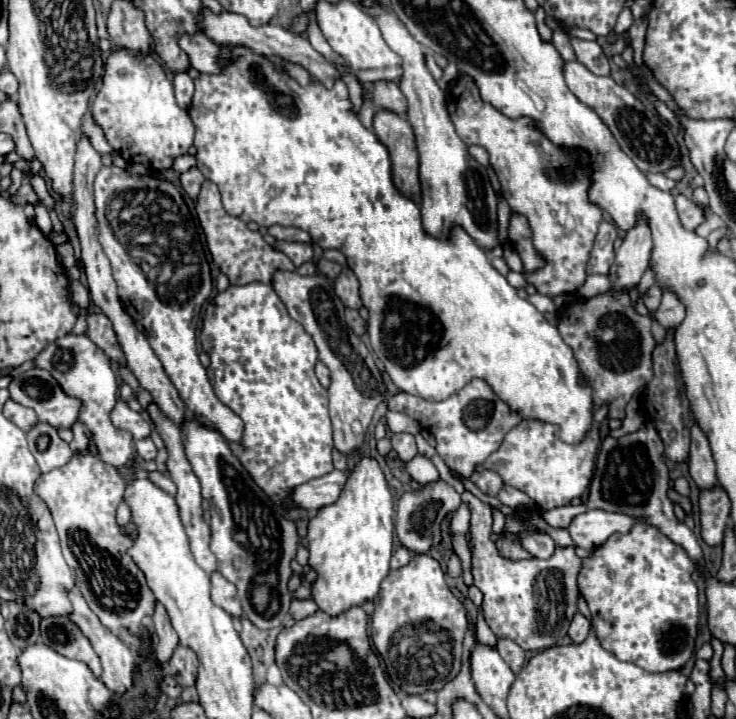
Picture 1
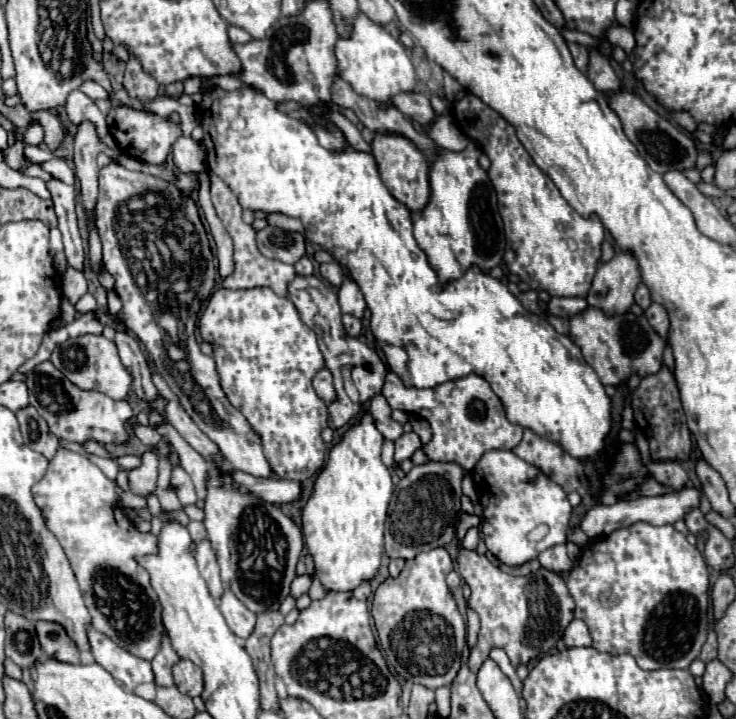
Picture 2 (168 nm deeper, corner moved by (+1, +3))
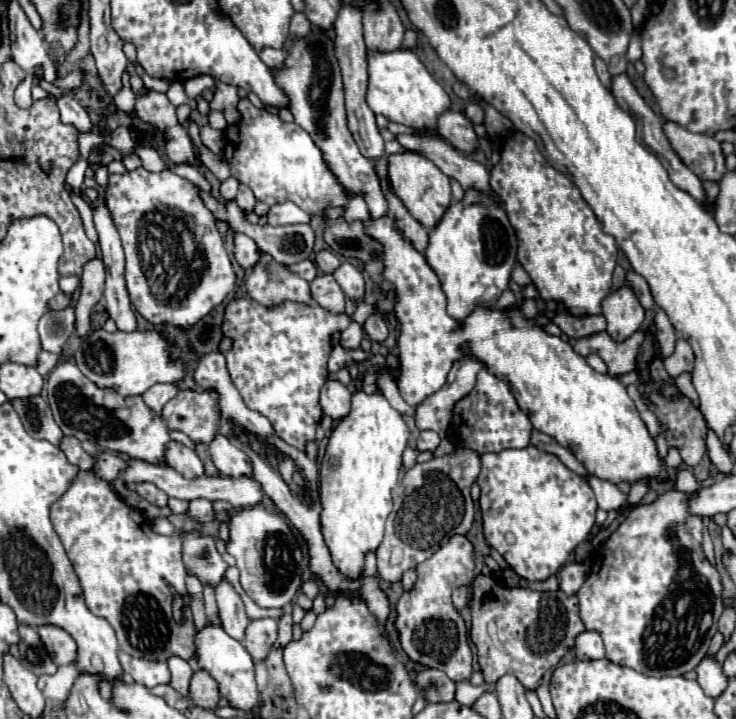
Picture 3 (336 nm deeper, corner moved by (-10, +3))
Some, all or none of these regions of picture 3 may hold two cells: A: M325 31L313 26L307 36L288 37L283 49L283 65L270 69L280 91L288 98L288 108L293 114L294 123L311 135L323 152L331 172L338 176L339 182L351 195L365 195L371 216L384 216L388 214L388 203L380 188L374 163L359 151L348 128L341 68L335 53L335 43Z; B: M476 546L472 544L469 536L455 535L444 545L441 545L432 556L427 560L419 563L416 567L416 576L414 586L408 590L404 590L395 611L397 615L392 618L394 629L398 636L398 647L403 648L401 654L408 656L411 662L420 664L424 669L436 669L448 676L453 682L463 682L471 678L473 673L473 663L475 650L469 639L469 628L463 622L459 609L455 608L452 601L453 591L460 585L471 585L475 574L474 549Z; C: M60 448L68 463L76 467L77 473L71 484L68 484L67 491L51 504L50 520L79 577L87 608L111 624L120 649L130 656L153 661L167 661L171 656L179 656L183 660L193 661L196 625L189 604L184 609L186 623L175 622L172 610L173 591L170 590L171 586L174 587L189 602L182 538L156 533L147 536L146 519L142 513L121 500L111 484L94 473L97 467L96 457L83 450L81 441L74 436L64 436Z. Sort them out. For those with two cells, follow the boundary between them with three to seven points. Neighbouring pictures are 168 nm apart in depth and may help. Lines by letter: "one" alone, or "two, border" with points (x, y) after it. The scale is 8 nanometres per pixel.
A: one
B: one
C: one

